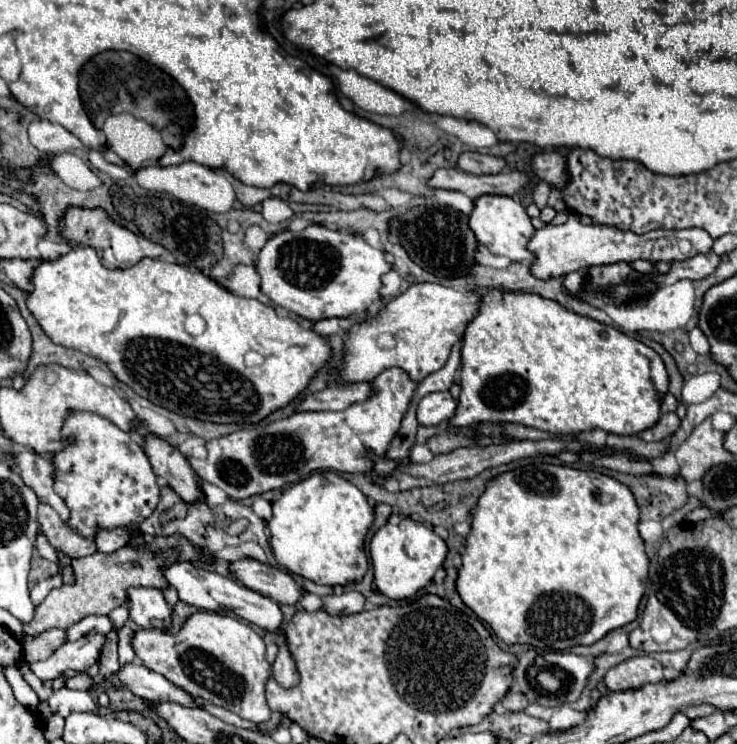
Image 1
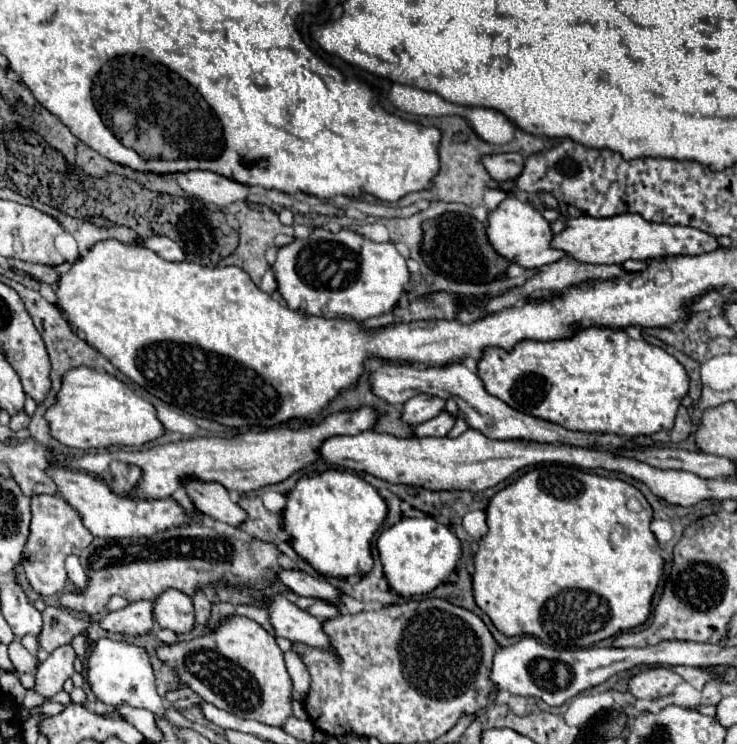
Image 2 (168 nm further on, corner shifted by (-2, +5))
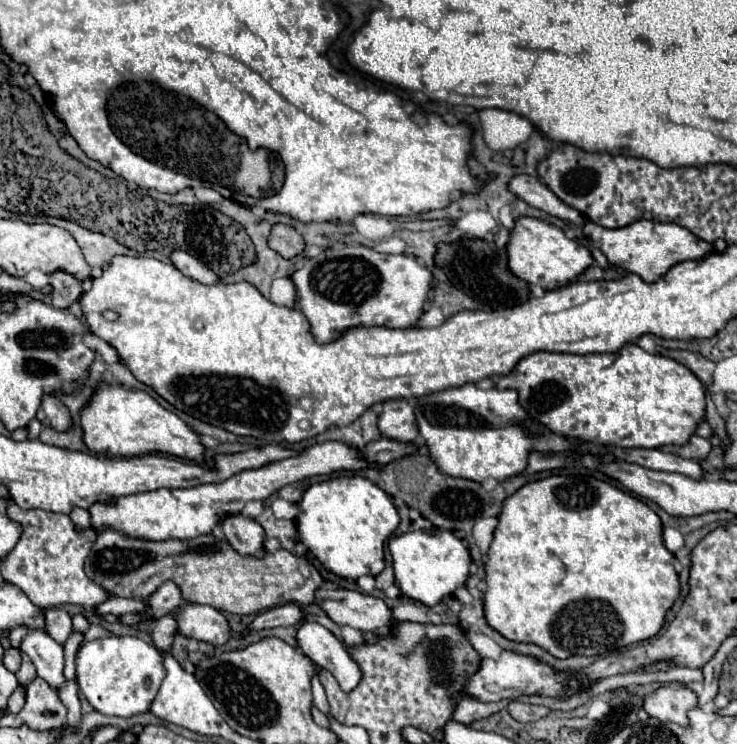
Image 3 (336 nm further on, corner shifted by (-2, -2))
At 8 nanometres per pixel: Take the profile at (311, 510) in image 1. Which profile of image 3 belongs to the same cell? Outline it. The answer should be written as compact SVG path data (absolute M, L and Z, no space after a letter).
M337 477L311 485L299 503L299 537L321 565L341 579L379 575L385 567L385 541L399 525L391 497L365 477Z

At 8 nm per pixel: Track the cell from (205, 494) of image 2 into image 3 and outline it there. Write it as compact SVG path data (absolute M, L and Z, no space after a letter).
M231 515L223 523L223 533L227 541L233 545L233 549L241 555L265 555L263 541L265 541L265 531L263 527L247 519L243 515Z

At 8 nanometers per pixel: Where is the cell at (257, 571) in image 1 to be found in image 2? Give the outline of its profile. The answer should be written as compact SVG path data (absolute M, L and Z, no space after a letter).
M281 570L277 574L277 580L285 584L291 592L297 596L311 596L311 598L321 598L327 602L341 602L339 600L339 590L331 586L327 580L317 580L305 572L299 570Z

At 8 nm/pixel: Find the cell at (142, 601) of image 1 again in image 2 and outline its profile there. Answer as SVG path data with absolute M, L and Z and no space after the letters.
M165 590L153 600L153 618L161 628L169 628L177 634L189 632L195 622L191 598L177 590Z

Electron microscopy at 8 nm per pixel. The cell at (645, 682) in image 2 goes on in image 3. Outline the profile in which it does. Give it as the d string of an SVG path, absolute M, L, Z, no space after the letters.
M683 685L661 687L653 695L645 697L643 709L659 719L661 723L677 723L681 727L689 727L687 713L697 707L697 693Z

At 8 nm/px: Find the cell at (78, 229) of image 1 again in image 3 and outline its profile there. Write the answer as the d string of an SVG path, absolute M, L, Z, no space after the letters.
M173 251L171 261L183 275L187 275L187 277L203 283L203 285L219 283L217 273L213 273L209 267L205 267L201 261L197 261L193 255L189 255L185 251Z

